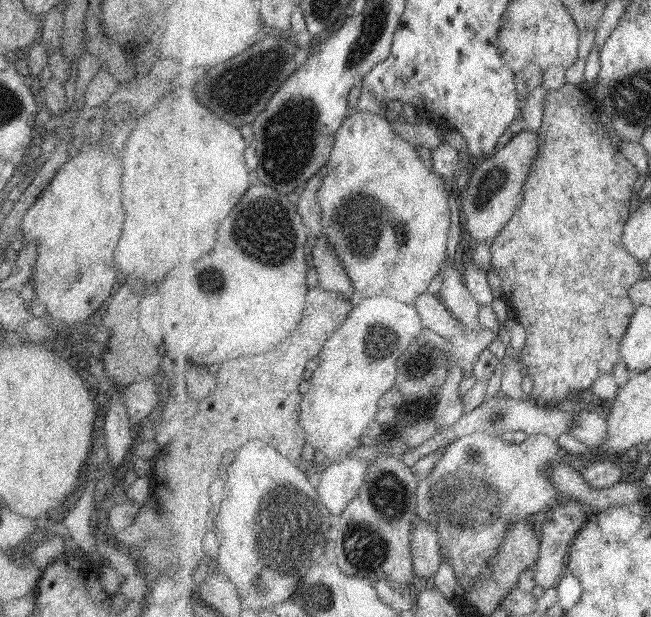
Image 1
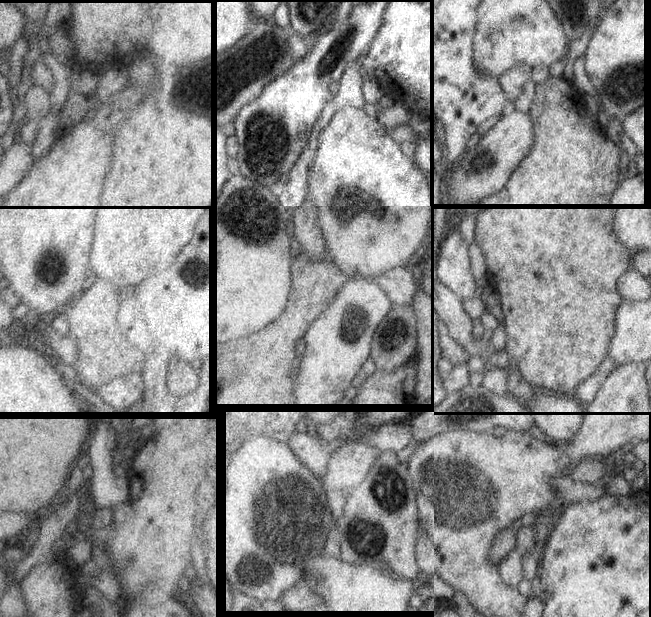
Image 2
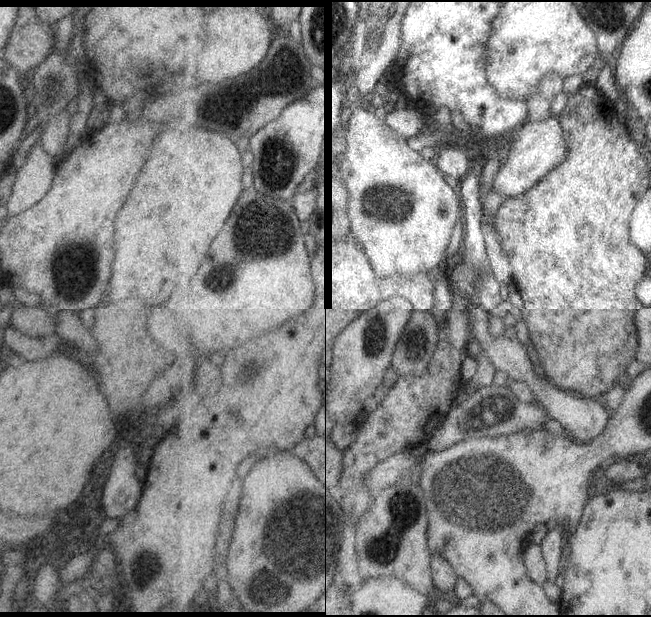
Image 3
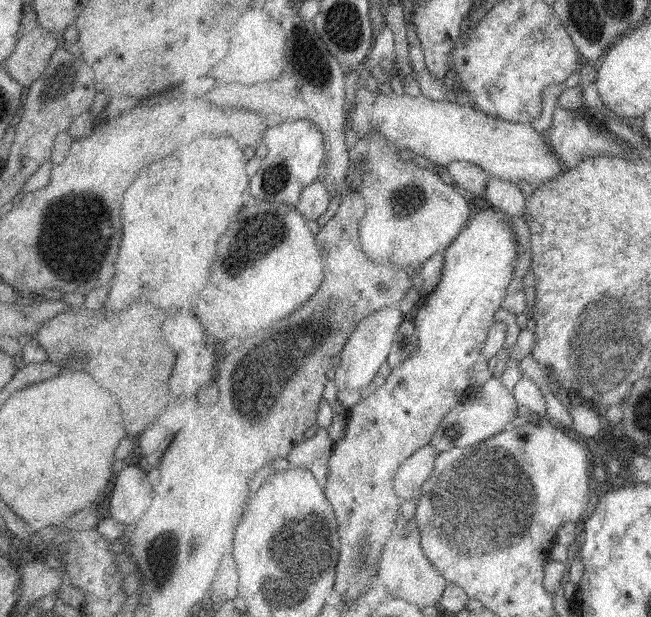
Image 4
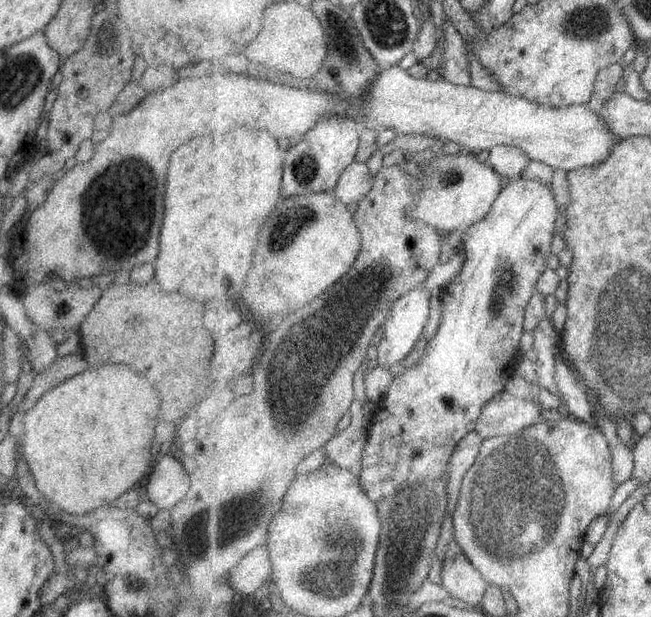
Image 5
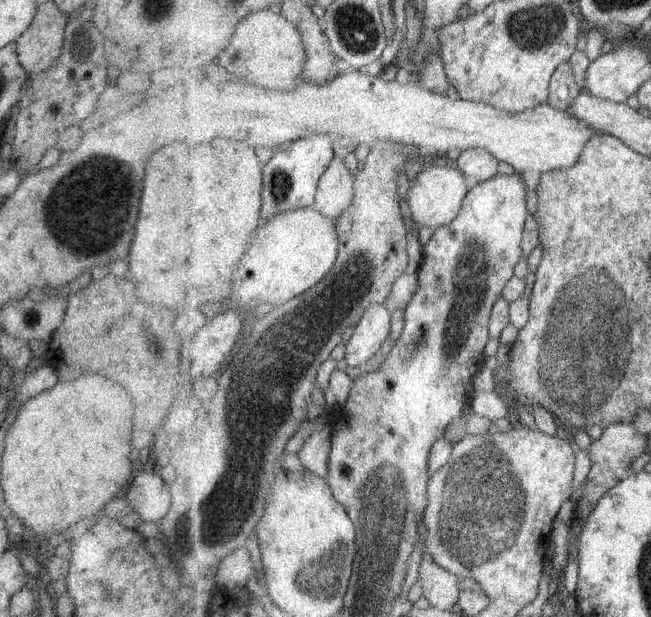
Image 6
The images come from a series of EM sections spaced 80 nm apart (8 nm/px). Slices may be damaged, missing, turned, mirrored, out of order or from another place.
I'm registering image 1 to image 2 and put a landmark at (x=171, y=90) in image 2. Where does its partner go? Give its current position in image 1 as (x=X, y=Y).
(x=191, y=97)

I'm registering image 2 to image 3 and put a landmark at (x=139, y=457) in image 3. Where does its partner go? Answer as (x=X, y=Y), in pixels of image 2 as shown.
(x=122, y=458)

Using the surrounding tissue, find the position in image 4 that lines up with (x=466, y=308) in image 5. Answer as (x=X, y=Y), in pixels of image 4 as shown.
(x=432, y=331)

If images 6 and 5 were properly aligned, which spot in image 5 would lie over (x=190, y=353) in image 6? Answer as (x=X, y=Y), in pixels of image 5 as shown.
(x=226, y=352)

